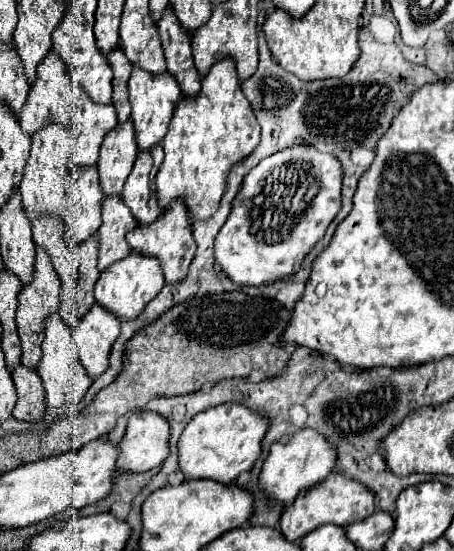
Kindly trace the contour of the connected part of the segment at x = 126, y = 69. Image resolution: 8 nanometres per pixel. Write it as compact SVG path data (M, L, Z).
M116 46L110 54L108 54L108 62L114 70L114 96L112 96L112 104L116 106L118 112L118 120L126 122L130 118L130 102L128 102L128 80L130 80L130 72L132 72L132 64L126 58L124 50L120 46Z

